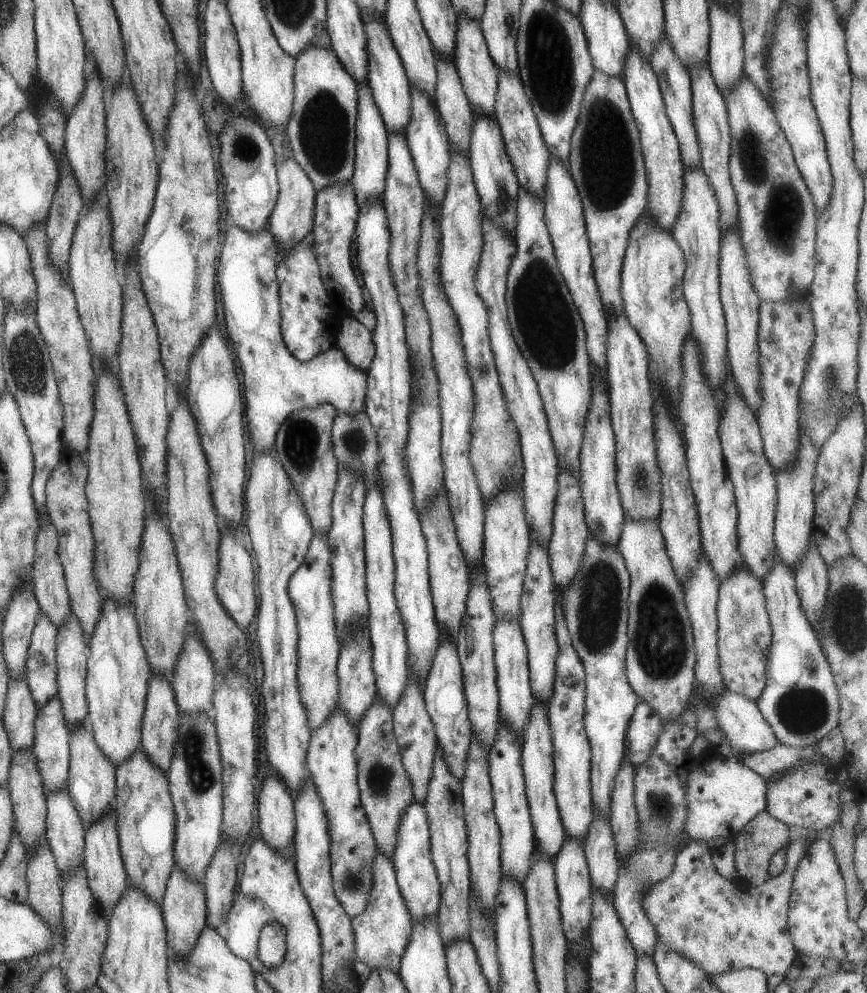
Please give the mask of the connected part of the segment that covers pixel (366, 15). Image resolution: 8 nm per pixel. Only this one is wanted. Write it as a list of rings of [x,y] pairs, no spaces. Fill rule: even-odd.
[[[361,11],[363,28],[366,34],[366,54],[367,54],[367,84],[371,89],[371,94],[381,115],[383,124],[389,133],[405,132],[405,128],[410,119],[410,82],[404,73],[401,59],[390,39],[383,15]]]

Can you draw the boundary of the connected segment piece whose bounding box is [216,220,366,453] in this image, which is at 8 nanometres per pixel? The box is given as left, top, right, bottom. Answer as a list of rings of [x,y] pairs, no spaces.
[[[231,223],[226,225],[225,240],[216,266],[216,285],[223,304],[223,322],[233,354],[239,362],[243,376],[243,398],[245,398],[245,418],[251,436],[251,446],[255,452],[273,452],[273,438],[279,425],[291,413],[301,409],[314,409],[323,403],[334,406],[336,412],[353,414],[364,408],[366,393],[366,373],[346,361],[344,354],[335,346],[316,354],[312,359],[301,362],[295,360],[283,344],[280,330],[280,302],[278,280],[275,274],[279,261],[276,239],[265,228],[257,232],[247,232]]]

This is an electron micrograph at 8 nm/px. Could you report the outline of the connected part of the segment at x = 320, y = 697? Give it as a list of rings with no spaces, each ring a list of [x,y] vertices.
[[[312,534],[303,561],[293,571],[287,583],[288,597],[295,608],[296,618],[298,697],[303,705],[310,734],[326,721],[338,699],[336,662],[340,644],[334,629],[333,601],[330,593],[332,568],[326,536]]]

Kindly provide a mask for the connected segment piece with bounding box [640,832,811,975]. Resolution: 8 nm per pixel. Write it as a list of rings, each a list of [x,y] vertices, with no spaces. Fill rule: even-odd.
[[[800,832],[789,842],[785,866],[776,877],[751,887],[723,878],[713,866],[705,842],[688,840],[677,852],[674,868],[640,898],[657,941],[665,943],[708,975],[739,969],[757,969],[766,975],[784,975],[795,958],[786,918],[795,867],[811,842]]]

